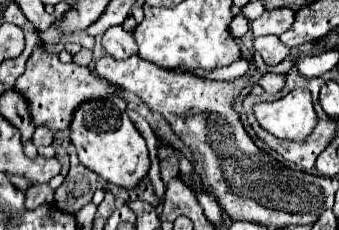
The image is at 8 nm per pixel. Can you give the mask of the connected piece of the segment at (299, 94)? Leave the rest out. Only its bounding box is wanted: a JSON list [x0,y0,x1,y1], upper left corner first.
[254,89,318,141]

